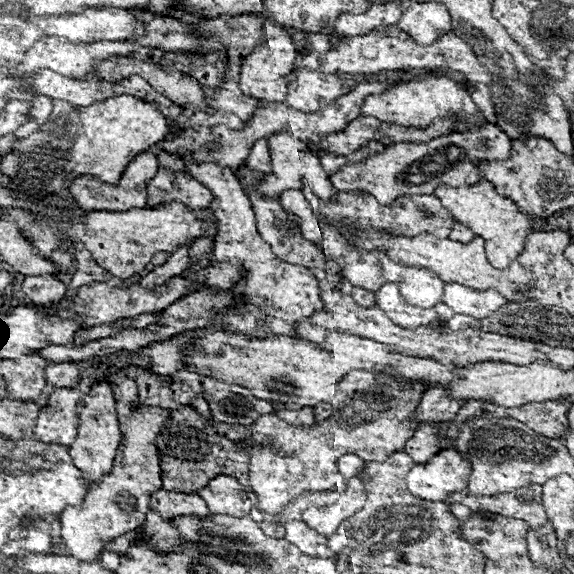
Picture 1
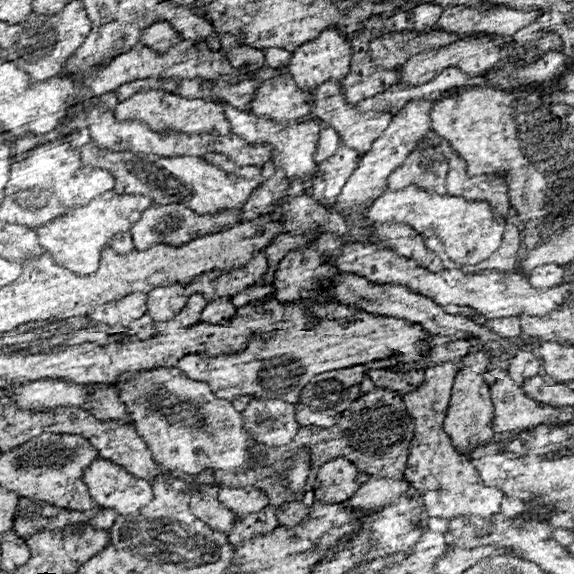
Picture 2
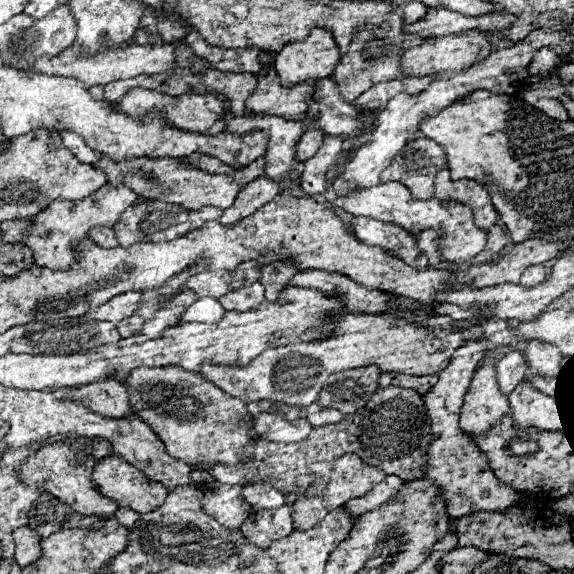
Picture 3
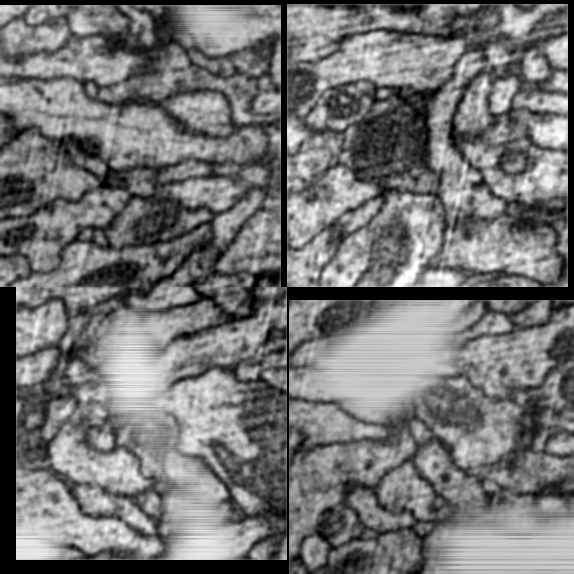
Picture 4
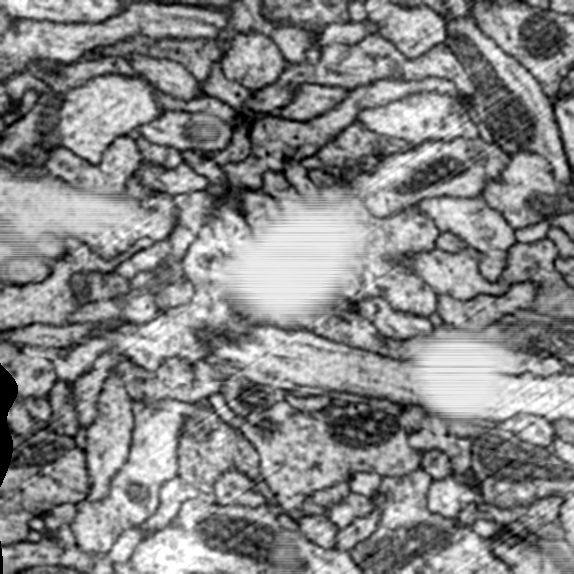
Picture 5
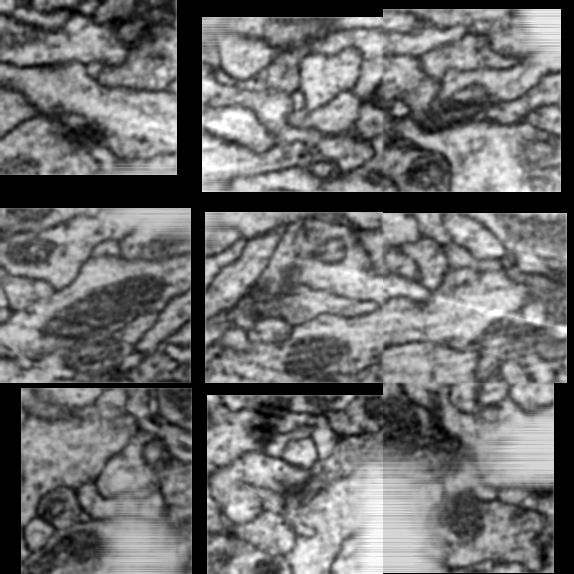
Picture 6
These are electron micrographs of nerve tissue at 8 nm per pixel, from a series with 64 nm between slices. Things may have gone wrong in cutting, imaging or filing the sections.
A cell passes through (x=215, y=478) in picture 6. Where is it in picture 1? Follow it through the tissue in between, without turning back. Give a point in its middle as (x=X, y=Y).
(x=347, y=505)

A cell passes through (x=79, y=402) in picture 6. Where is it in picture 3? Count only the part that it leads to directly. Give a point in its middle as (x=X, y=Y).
(x=109, y=399)

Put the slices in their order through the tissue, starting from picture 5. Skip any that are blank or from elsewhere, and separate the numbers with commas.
5, 1, 2, 3, 4, 6

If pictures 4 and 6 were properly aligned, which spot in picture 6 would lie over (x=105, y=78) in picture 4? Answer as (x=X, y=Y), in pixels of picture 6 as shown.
(x=107, y=63)

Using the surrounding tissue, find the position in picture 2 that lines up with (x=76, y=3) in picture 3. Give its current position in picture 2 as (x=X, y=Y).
(x=90, y=4)

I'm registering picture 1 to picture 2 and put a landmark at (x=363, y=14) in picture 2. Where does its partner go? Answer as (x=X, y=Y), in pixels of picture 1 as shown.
(x=227, y=26)

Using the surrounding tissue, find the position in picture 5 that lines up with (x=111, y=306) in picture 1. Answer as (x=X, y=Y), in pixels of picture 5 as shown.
(x=94, y=290)

